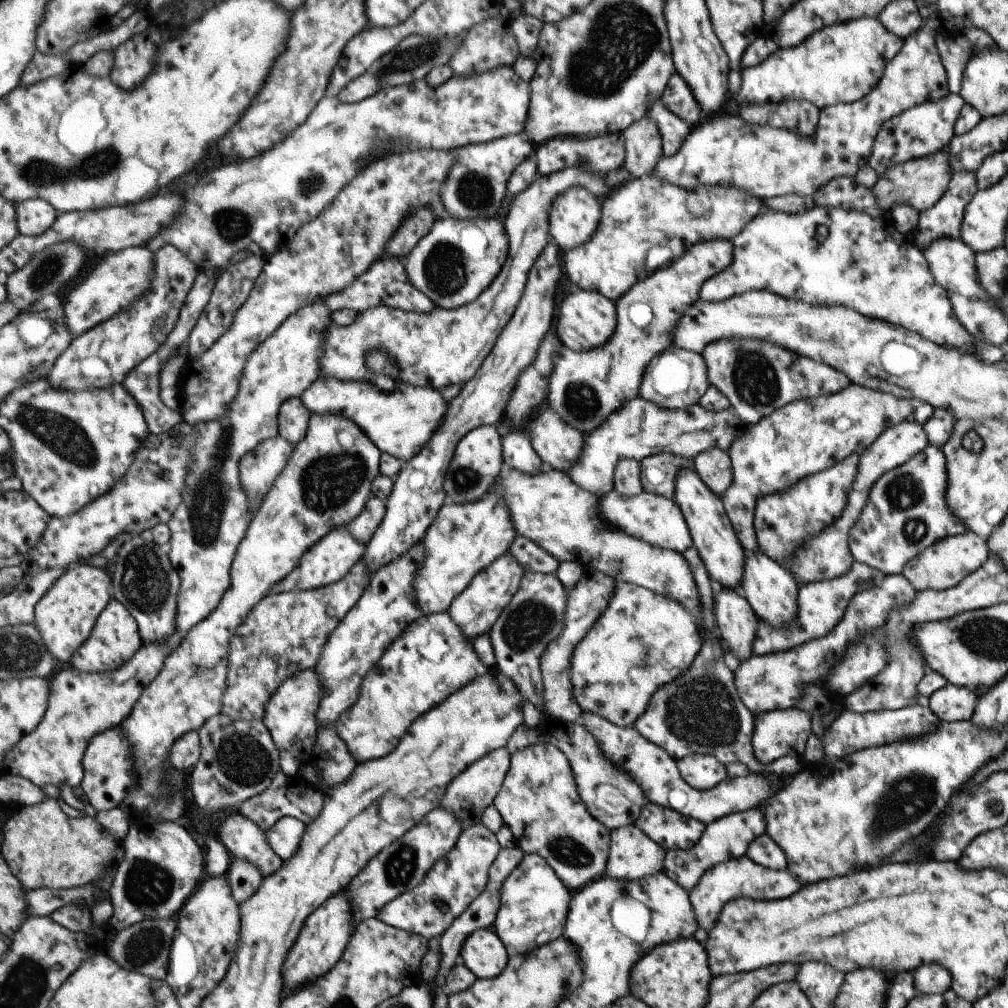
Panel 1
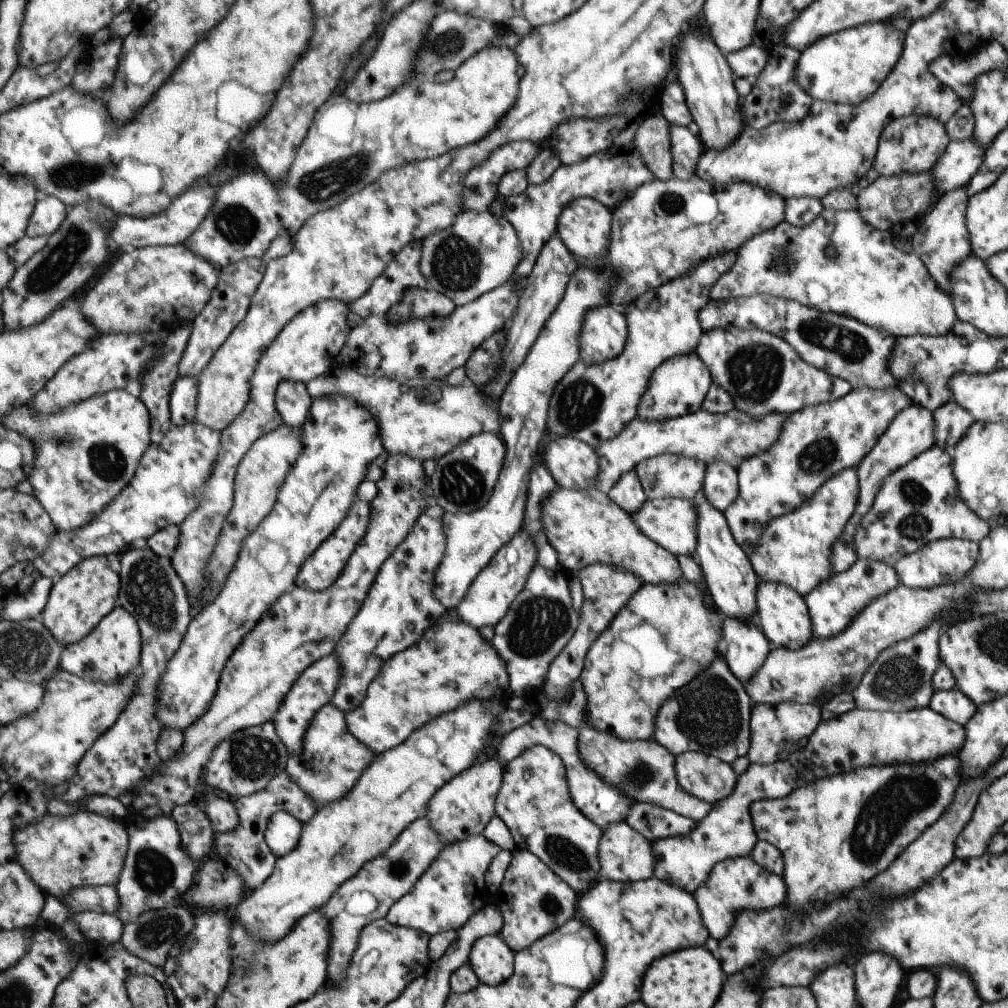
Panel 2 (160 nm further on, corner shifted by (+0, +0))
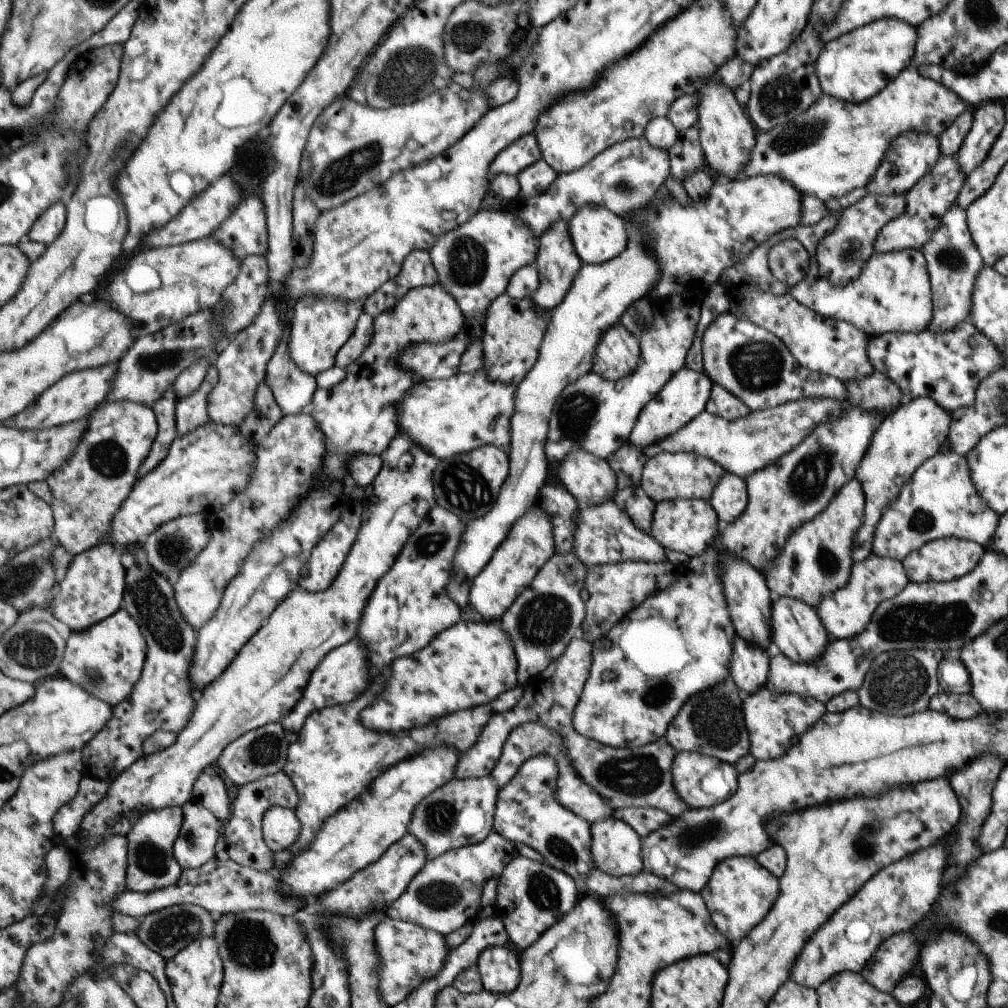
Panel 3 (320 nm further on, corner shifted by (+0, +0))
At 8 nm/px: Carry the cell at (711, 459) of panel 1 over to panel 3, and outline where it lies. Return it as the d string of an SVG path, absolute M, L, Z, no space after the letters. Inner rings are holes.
M724 472L708 501L720 525L733 522L744 511L748 501L744 480Z

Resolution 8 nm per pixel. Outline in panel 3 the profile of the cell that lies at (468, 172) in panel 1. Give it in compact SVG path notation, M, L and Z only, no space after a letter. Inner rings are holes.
M535 133L526 134L507 147L494 160L491 166L492 178L499 173L507 173L517 177L526 168L540 161L542 156L538 136Z

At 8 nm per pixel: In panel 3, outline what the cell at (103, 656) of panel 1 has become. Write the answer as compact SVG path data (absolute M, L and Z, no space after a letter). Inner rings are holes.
M122 606L113 616L93 627L70 633L60 675L114 707L129 698L142 678L147 653L148 644L141 625Z

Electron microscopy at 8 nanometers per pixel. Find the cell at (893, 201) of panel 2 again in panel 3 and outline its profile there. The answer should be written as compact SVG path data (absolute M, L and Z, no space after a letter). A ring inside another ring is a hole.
M867 193L852 205L844 205L836 220L833 232L825 235L816 244L816 269L819 276L829 284L844 287L859 276L860 270L871 256L877 233L884 224L904 212L904 195L876 195Z

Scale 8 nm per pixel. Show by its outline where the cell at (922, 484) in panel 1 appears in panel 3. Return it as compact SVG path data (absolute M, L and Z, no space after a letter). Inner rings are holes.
M953 451L937 452L915 469L911 478L902 484L897 498L883 511L874 530L871 553L875 553L878 557L902 561L908 552L919 548L927 541L943 537L970 540L985 549L989 539L994 535L1000 517L984 503L975 490L969 476L966 458Z

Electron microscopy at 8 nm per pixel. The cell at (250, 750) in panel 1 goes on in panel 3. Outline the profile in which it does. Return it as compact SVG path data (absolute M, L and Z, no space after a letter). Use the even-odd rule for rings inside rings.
M269 723L240 736L229 746L226 746L226 750L222 752L217 765L225 780L234 790L244 784L283 771L288 761L290 743L282 723Z

